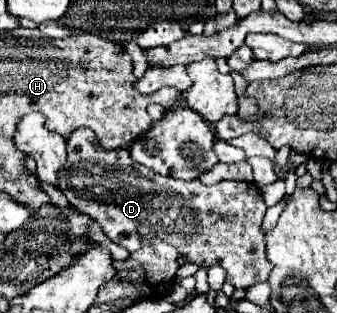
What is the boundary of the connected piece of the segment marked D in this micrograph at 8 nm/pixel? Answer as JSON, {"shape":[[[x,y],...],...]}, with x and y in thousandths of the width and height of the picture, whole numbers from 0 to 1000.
{"shape":[[[264,412],[234,419],[234,553],[181,553],[181,610],[199,623],[205,649],[282,700],[312,751],[371,789],[377,802],[407,802],[442,764],[478,757],[496,776],[513,776],[531,808],[543,808],[543,834],[585,840],[596,853],[656,847],[674,866],[674,904],[685,904],[703,923],[733,923],[757,904],[792,898],[804,840],[786,821],[786,764],[774,738],[774,706],[786,687],[786,649],[757,585],[721,585],[721,578],[656,578],[644,591],[602,591],[591,572],[567,578],[531,578],[513,565],[484,565],[472,553],[454,553],[436,534],[418,534],[401,521],[383,495],[383,482],[312,482],[294,470],[288,438]]]}

